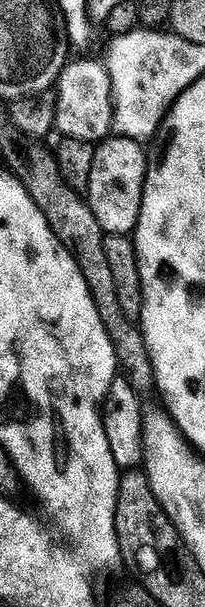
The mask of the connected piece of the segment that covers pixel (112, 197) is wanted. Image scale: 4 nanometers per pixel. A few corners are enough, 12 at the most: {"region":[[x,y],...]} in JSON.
{"region":[[143,142],[94,150],[90,210],[103,234],[133,234],[146,190]]}

